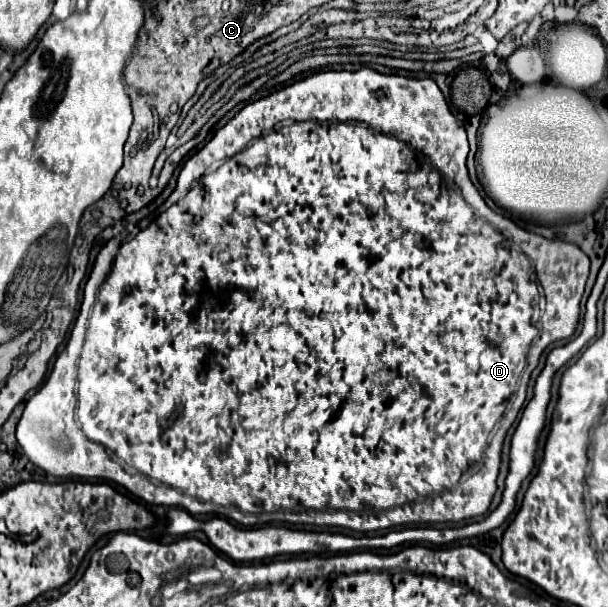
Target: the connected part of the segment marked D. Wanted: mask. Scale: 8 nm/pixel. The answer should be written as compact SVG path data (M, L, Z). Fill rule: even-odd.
M362 67L362 69L358 69L358 71L318 71L318 73L312 73L312 75L308 75L308 77L306 77L306 79L300 79L300 81L296 81L296 83L292 83L292 85L288 85L288 87L284 87L284 89L280 89L280 91L276 91L276 93L272 93L272 95L268 95L268 97L264 97L264 99L258 99L258 101L254 101L254 103L248 103L248 105L246 105L246 107L244 107L244 109L242 109L242 111L240 111L240 113L238 113L238 115L236 115L236 117L234 117L234 119L232 119L232 121L228 121L228 123L226 123L226 125L224 125L224 127L222 127L222 129L218 129L218 131L216 131L216 135L214 135L214 137L212 137L212 139L210 139L210 141L208 141L208 143L206 143L206 145L204 145L204 147L202 147L202 149L200 149L200 151L198 151L198 153L194 153L194 155L192 155L192 157L190 157L190 159L188 159L188 161L186 161L186 163L184 163L184 167L182 167L182 171L180 171L180 175L178 175L178 183L176 183L176 187L175 187L175 189L174 189L174 191L173 191L173 192L172 192L172 194L171 194L171 195L170 195L170 196L169 196L169 197L168 197L168 199L167 199L167 200L166 200L166 201L165 201L165 202L164 202L164 203L163 203L163 204L162 204L162 205L161 205L161 206L160 206L160 207L159 207L159 208L158 208L158 209L157 209L157 210L156 210L156 212L155 212L155 214L154 214L154 215L159 215L159 214L161 214L161 213L162 213L162 212L164 212L164 213L162 213L162 215L160 215L160 217L158 217L158 219L156 219L156 221L152 221L152 223L150 223L150 225L148 225L148 227L146 227L146 229L144 229L144 231L140 231L140 233L138 233L138 235L136 235L136 237L134 237L134 239L132 239L132 241L128 241L128 243L124 243L124 245L122 245L122 247L120 247L120 237L114 237L114 239L110 239L110 241L108 241L108 242L107 242L107 243L106 243L106 244L105 244L105 245L104 245L104 246L103 246L103 247L102 247L102 249L100 249L100 253L98 253L98 257L96 257L96 259L94 259L94 264L93 264L93 265L92 265L92 271L90 271L90 275L88 275L88 281L86 281L86 287L84 287L84 293L83 293L83 300L82 300L82 303L81 303L81 308L80 308L80 312L79 312L79 315L78 315L78 317L77 317L77 319L76 319L76 322L75 322L75 323L74 323L74 329L72 329L72 335L70 335L70 339L68 339L68 343L66 343L66 347L64 347L64 351L62 351L62 353L60 353L60 355L58 355L58 357L56 357L56 363L54 363L54 369L52 369L52 373L50 373L50 377L48 377L48 379L46 379L46 383L44 383L44 385L42 385L42 387L40 387L40 391L36 391L36 395L34 395L34 397L32 397L32 399L30 399L30 401L28 401L28 403L26 403L26 409L24 409L24 413L22 413L22 417L20 417L20 421L18 421L18 427L16 427L16 439L18 439L18 443L20 443L20 447L22 447L22 449L24 449L24 453L26 453L26 455L28 455L28 459L30 459L30 461L32 461L32 463L34 463L34 465L38 465L38 467L42 467L42 469L44 469L44 471L46 471L46 473L50 473L50 475L54 475L54 477L74 477L74 475L76 475L76 477L94 477L94 479L104 479L104 481L112 481L112 483L116 483L116 485L122 485L122 487L124 487L124 489L126 489L126 491L128 491L128 493L130 493L130 495L134 495L134 497L136 497L136 499L140 499L140 501L144 501L144 503L148 503L148 505L168 505L168 507L176 507L176 505L178 505L178 507L182 507L182 509L186 509L186 511L188 511L188 513L192 513L192 515L218 515L218 517L228 517L228 519L230 519L230 521L234 521L234 523L240 523L240 525L244 525L244 527L254 527L254 525L270 525L270 523L300 523L300 525L316 525L316 527L344 527L344 529L350 529L350 531L360 531L360 533L368 533L368 531L376 531L376 515L374 515L374 513L370 513L370 515L368 515L368 513L362 513L362 511L386 511L386 517L388 517L388 527L402 527L402 525L430 525L430 523L456 523L456 521L462 521L462 519L470 519L470 517L478 517L478 515L482 515L482 513L486 513L486 511L488 511L488 507L490 507L490 501L492 501L492 497L494 497L494 494L495 494L495 493L496 493L496 479L498 479L498 471L500 471L500 455L502 455L502 443L504 443L504 437L506 437L506 433L508 433L508 429L510 429L510 427L512 427L512 423L514 423L514 421L516 421L516 413L518 413L518 411L520 411L520 409L522 409L522 405L524 405L524 401L526 401L526 397L525 397L525 392L526 392L526 389L527 389L527 386L528 386L528 382L529 382L529 379L530 379L530 373L532 373L532 371L534 371L534 369L536 369L536 367L538 367L538 359L540 359L540 355L542 355L542 351L544 351L544 349L546 349L546 347L548 347L548 345L550 345L550 343L554 343L554 341L560 341L560 339L568 339L568 337L572 337L572 335L574 335L574 331L576 331L576 327L578 327L578 319L580 319L580 299L582 299L582 295L584 295L584 285L586 285L586 279L588 279L588 271L590 271L590 259L588 259L588 255L586 255L586 253L584 253L584 251L582 251L582 249L580 249L580 247L578 247L578 245L572 245L572 243L564 243L564 241L558 241L558 239L544 239L544 237L540 237L540 235L534 235L534 233L530 233L530 231L524 231L524 229L520 229L520 227L518 227L518 225L514 225L514 223L512 223L512 221L510 221L510 219L506 219L506 217L502 217L502 215L498 215L498 213L494 213L494 211L492 211L492 209L490 209L490 207L486 207L486 203L484 203L484 199L482 199L482 197L480 197L480 193L478 193L478 189L476 189L476 187L474 187L474 185L472 185L472 181L470 181L470 179L468 179L468 169L466 169L466 155L468 155L468 139L466 139L466 129L464 129L464 123L462 123L462 121L460 121L460 119L456 119L456 117L454 117L454 115L452 115L452 111L450 111L450 107L448 107L448 103L446 103L446 99L444 99L444 95L442 95L442 91L440 91L440 89L438 89L438 85L436 85L436 83L434 83L434 81L432 81L432 79L430 79L430 77L424 77L424 79L416 79L416 77L402 77L402 75L384 75L384 73L378 73L378 71L374 71L374 69L370 69L370 67ZM318 121L360 121L360 123L366 123L366 125L370 125L370 127L362 127L362 125L354 125L354 123L334 123L334 125L330 125L330 123L318 123ZM225 159L228 159L228 161L226 161L226 163L224 163L224 165L222 165L222 167L220 167L220 169L216 169L216 171L214 171L214 173L208 173L208 175L205 175L205 174L206 174L206 173L207 173L207 169L208 169L208 168L209 168L209 167L210 167L210 165L211 165L211 164L212 164L212 163L214 163L214 162L216 162L216 161L224 161L224 160L225 160Z

